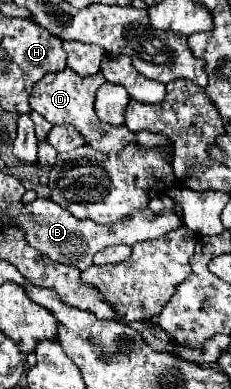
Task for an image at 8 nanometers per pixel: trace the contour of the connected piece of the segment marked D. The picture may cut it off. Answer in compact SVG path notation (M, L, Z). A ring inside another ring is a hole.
M64 69L60 73L50 73L46 75L42 81L38 81L34 85L32 97L30 97L30 107L32 111L40 113L44 119L48 119L52 125L62 125L62 123L74 123L74 127L78 127L78 131L84 135L84 139L88 141L90 147L102 151L102 153L116 153L122 151L126 145L136 143L138 147L164 147L168 149L168 153L172 155L172 141L166 135L156 135L156 133L134 133L126 127L114 127L114 125L106 125L102 123L96 113L94 113L94 97L96 97L96 89L104 83L104 75L92 75L92 79L82 79L80 75L74 75L74 71Z

